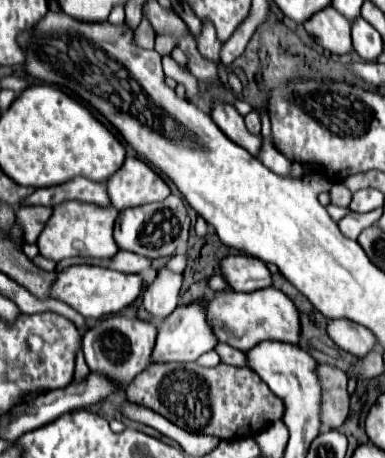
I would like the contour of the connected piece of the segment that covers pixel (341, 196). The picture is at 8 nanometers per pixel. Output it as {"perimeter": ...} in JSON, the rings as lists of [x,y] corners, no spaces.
{"perimeter":[[[335,183],[329,193],[331,193],[331,203],[341,205],[341,207],[349,207],[349,203],[351,203],[351,191],[345,189],[345,187],[341,187],[341,183]]]}

